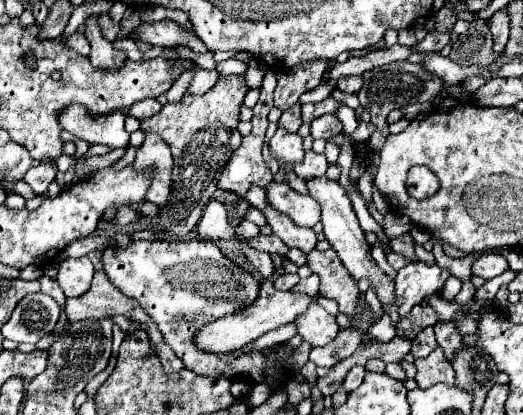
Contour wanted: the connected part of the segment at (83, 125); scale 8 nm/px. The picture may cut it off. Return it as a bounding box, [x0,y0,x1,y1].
[60,106,130,148]

